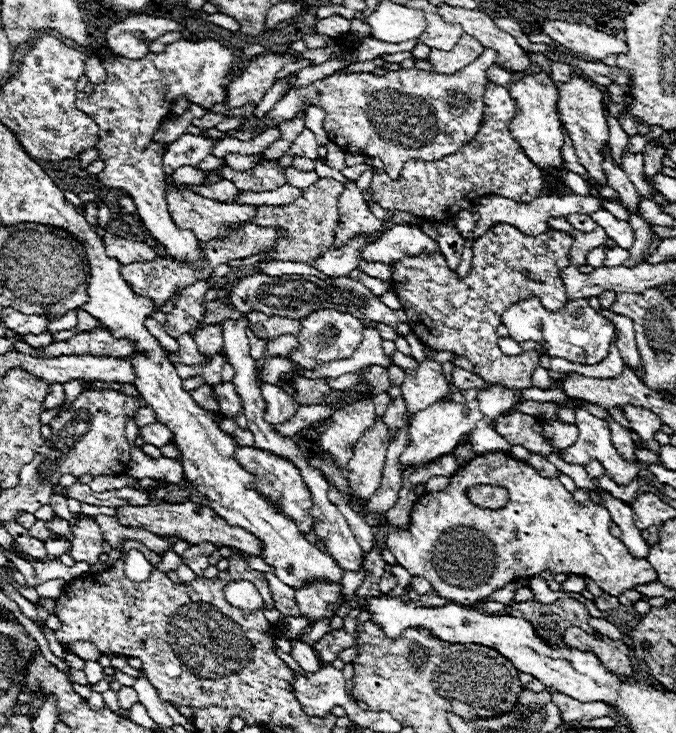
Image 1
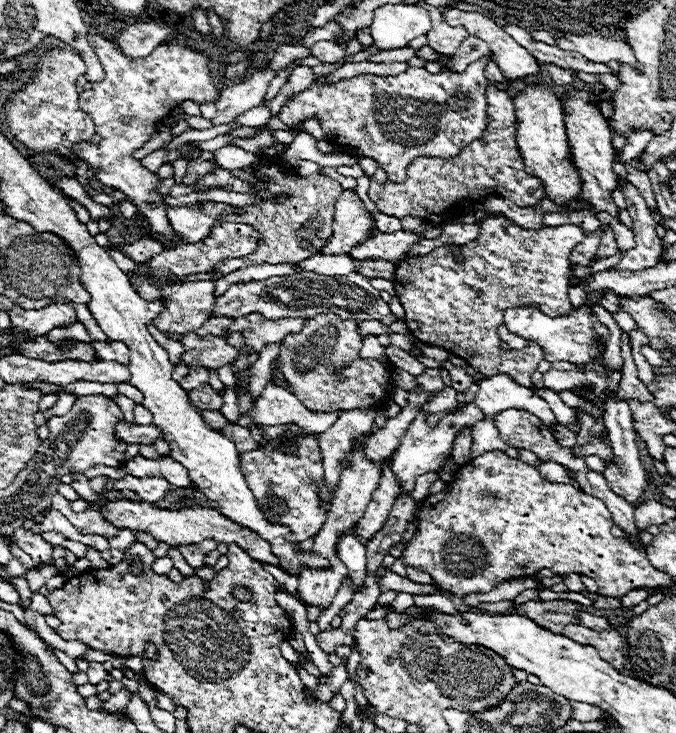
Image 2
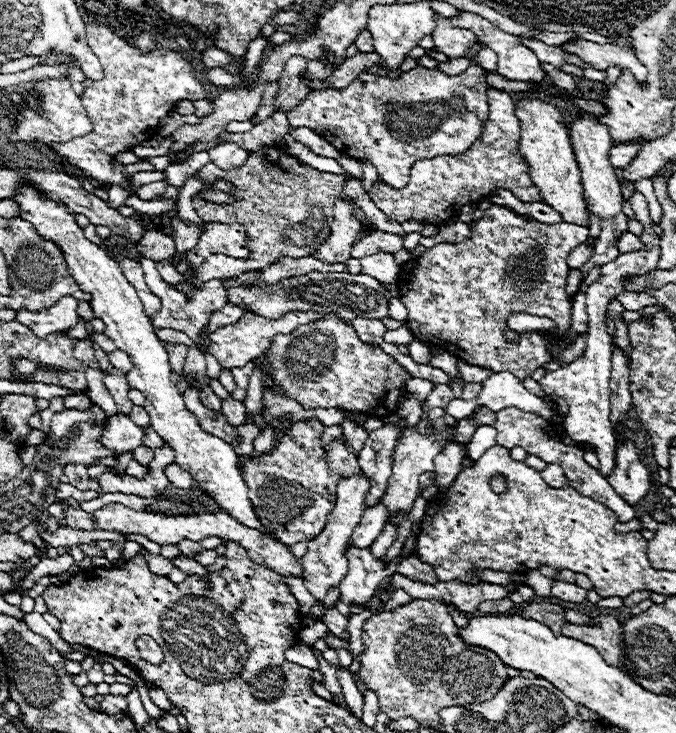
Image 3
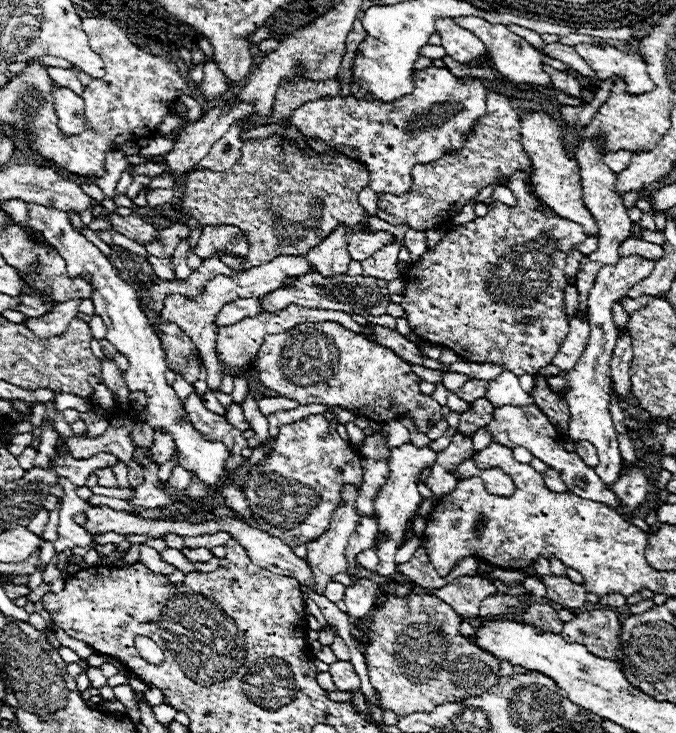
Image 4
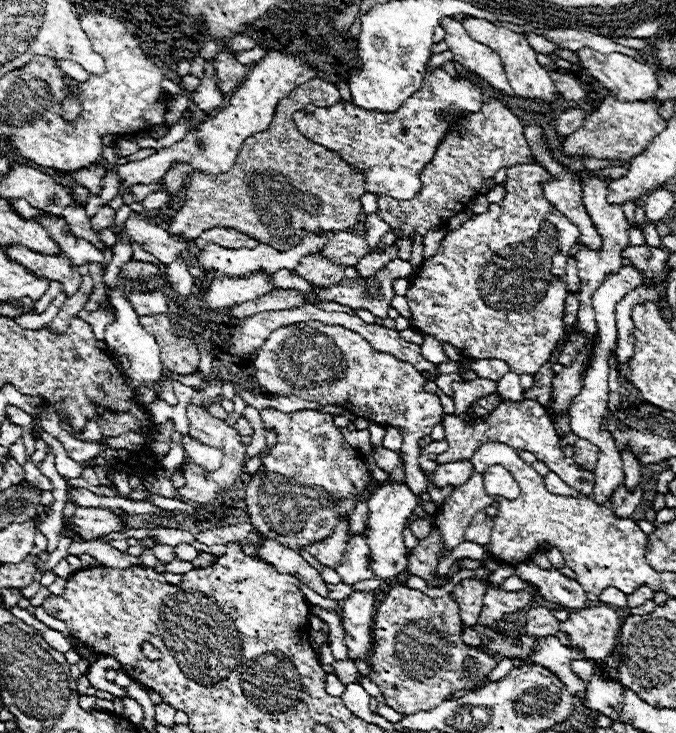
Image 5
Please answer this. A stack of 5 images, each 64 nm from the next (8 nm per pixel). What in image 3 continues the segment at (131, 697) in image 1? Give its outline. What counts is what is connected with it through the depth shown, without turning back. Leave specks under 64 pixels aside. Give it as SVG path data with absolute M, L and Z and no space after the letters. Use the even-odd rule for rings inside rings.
M108 694L108 696L100 702L100 712L112 716L112 714L126 712L126 706L128 706L126 696L112 696L112 694Z

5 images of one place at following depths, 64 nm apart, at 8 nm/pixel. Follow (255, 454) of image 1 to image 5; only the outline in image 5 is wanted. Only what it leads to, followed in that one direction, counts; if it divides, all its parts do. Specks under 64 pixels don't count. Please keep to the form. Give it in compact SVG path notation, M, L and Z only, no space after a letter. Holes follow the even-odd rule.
M262 410L260 416L268 430L276 430L278 440L262 458L260 470L246 486L244 504L250 524L260 534L274 538L292 550L328 538L338 518L346 512L352 514L360 490L370 482L364 460L344 442L340 428L334 426L334 416L330 414L316 410L298 410L292 414Z

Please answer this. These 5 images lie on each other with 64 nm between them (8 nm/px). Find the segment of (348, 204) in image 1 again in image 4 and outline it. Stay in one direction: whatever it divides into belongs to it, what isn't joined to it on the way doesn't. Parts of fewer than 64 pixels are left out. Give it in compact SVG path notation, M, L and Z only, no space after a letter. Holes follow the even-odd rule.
M338 224L324 242L314 246L314 250L310 250L306 254L310 264L318 266L316 272L320 272L324 276L346 274L348 264L350 264L350 254L346 250L346 236L350 232L352 232L350 226Z

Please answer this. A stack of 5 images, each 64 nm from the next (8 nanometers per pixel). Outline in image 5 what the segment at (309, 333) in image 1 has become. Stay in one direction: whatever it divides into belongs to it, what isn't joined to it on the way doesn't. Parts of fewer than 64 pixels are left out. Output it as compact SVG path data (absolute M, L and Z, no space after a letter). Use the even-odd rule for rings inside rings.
M304 322L304 324L286 326L282 330L276 330L274 334L270 334L256 354L254 370L256 370L256 380L260 382L260 386L264 386L272 394L278 394L278 396L292 396L294 394L294 396L308 400L308 402L338 404L338 406L350 410L352 414L362 416L366 420L372 420L376 424L398 426L404 432L402 452L406 454L404 464L408 470L406 472L408 484L416 494L422 494L426 490L426 476L422 474L422 470L418 466L418 456L420 456L418 440L428 436L430 430L442 422L444 412L442 412L440 398L424 392L426 380L414 370L414 366L410 366L408 362L400 362L392 354L380 354L360 334L354 334L352 330L344 330L342 326Z

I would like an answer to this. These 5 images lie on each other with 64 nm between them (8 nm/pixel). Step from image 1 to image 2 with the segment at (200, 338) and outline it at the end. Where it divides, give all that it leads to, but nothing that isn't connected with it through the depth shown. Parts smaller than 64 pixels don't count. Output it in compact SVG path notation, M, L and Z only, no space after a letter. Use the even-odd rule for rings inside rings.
M210 318L204 322L204 326L196 332L198 338L206 338L206 336L224 336L226 326L232 324L230 318Z

